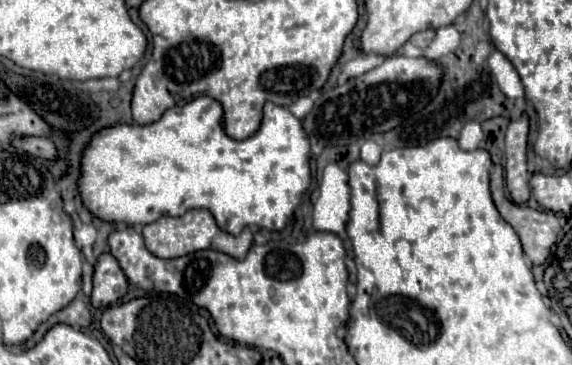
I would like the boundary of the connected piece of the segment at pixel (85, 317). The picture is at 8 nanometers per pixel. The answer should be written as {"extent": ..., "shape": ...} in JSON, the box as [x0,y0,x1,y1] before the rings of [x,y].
{"extent":[24,299,92,349],"shape":[[[74,299],[68,307],[64,307],[64,309],[58,311],[58,313],[54,313],[46,323],[42,323],[42,327],[38,329],[36,339],[28,341],[28,345],[26,345],[24,349],[34,347],[34,345],[40,341],[42,333],[44,333],[46,329],[50,329],[52,325],[56,325],[56,323],[66,323],[66,325],[72,325],[72,327],[78,329],[78,327],[88,327],[90,321],[92,321],[92,315],[90,315],[90,309],[86,307],[86,303],[84,303],[82,299]]]}

